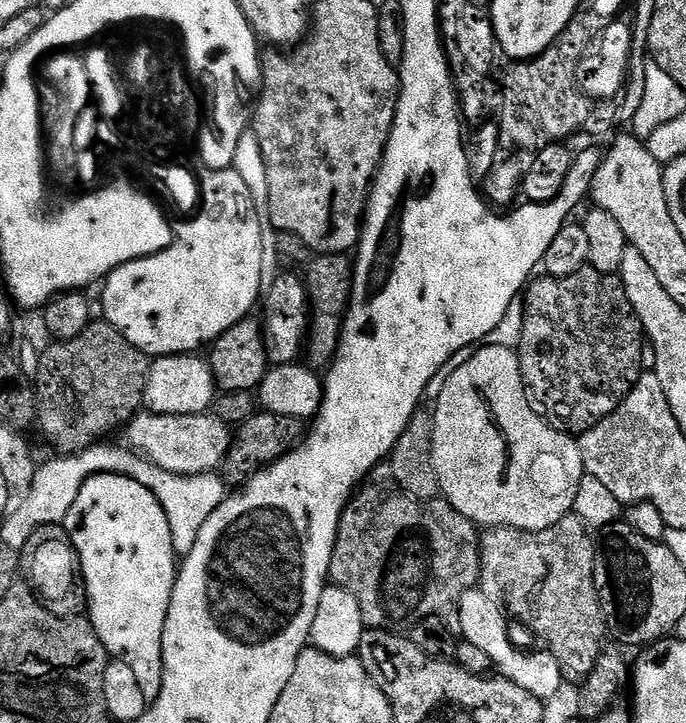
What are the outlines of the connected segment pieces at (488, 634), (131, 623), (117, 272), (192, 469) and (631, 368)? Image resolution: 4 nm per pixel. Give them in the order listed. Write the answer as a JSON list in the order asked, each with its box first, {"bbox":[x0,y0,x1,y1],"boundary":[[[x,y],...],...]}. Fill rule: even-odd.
[{"bbox":[454,587,566,702],"boundary":[[[474,587],[460,596],[454,616],[460,619],[461,634],[476,647],[473,649],[479,655],[490,658],[493,669],[504,679],[514,682],[514,686],[522,686],[522,690],[545,702],[551,702],[559,694],[560,687],[566,681],[566,674],[560,669],[558,658],[554,658],[554,654],[547,650],[523,652],[516,648],[511,634],[508,633],[509,617],[503,607],[494,602],[494,598],[480,591],[479,587]]]},{"bbox":[62,474,178,702],"boundary":[[[102,474],[91,476],[78,490],[78,498],[62,517],[64,529],[72,539],[74,550],[82,562],[82,574],[88,591],[87,615],[92,629],[98,634],[102,646],[112,660],[121,660],[130,666],[142,698],[149,702],[158,698],[162,690],[162,630],[166,626],[166,614],[170,610],[170,598],[174,594],[178,557],[170,534],[170,522],[166,522],[166,510],[137,480],[129,476]]]},{"bbox":[102,168,266,358],"boundary":[[[217,168],[209,171],[208,176],[201,182],[200,188],[204,191],[204,197],[200,200],[200,213],[193,218],[189,224],[179,225],[178,231],[175,233],[172,244],[169,248],[163,248],[161,252],[155,252],[153,256],[143,256],[137,260],[131,260],[125,264],[120,264],[113,272],[109,272],[103,281],[104,293],[102,299],[104,301],[104,320],[111,324],[113,328],[117,328],[126,338],[126,342],[134,345],[139,352],[143,352],[149,358],[159,358],[161,356],[183,356],[185,354],[195,353],[196,348],[211,345],[212,341],[218,339],[226,330],[230,330],[230,326],[237,324],[239,320],[245,319],[249,315],[248,312],[252,307],[257,307],[258,301],[262,296],[262,258],[266,251],[266,236],[260,233],[260,220],[257,209],[252,205],[250,198],[250,190],[246,187],[246,182],[242,182],[242,178],[237,174],[236,169]]]},{"bbox":[126,410,234,476],"boundary":[[[147,410],[128,421],[127,432],[126,444],[131,451],[154,466],[179,476],[201,476],[216,472],[223,465],[234,435],[233,429],[223,424],[215,414],[160,416]]]},{"bbox":[518,266,646,434],"boundary":[[[585,266],[566,278],[554,278],[547,274],[541,275],[541,277],[541,280],[539,278],[533,279],[527,285],[522,296],[525,322],[522,325],[522,338],[518,347],[518,355],[520,357],[520,369],[524,375],[526,398],[534,410],[534,414],[538,414],[538,418],[545,420],[554,430],[579,434],[590,430],[598,422],[602,422],[602,418],[610,415],[624,401],[626,394],[636,384],[637,378],[642,375],[640,363],[646,360],[646,344],[642,339],[642,329],[636,323],[636,318],[632,315],[632,308],[628,304],[628,299],[624,296],[624,289],[620,287],[620,281],[615,275],[599,272],[590,266]]]}]

